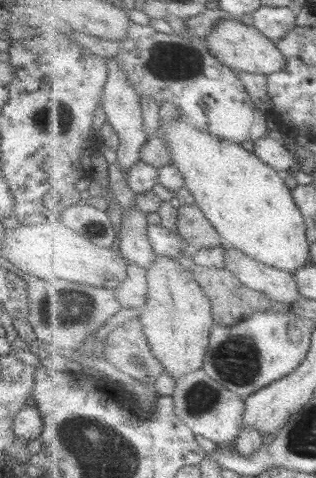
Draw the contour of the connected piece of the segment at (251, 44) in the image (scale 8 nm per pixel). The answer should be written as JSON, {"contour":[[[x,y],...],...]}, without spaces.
{"contour":[[[222,19],[215,24],[214,30],[207,36],[207,46],[216,58],[221,59],[237,72],[271,75],[285,69],[289,59],[281,47],[268,38],[254,24],[246,24],[238,19]]]}

